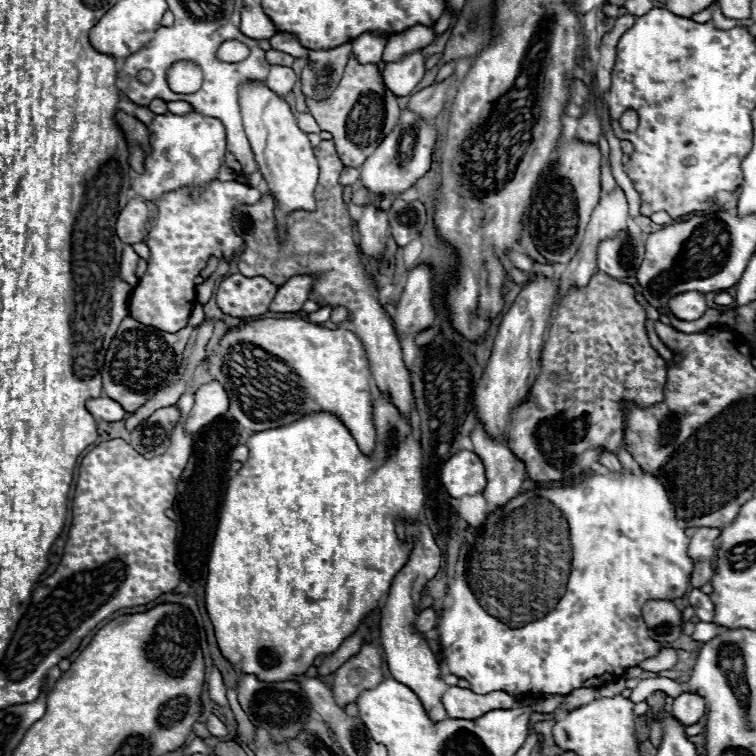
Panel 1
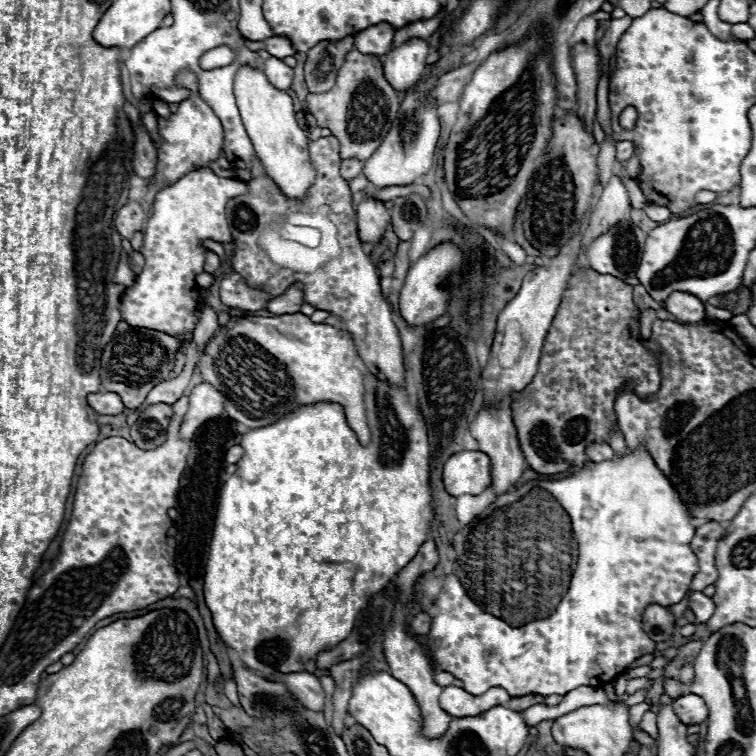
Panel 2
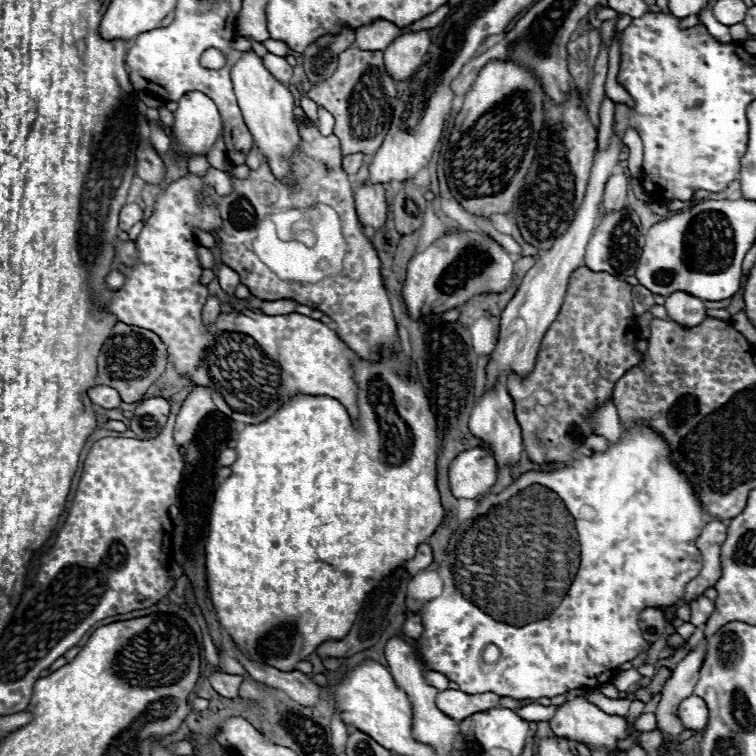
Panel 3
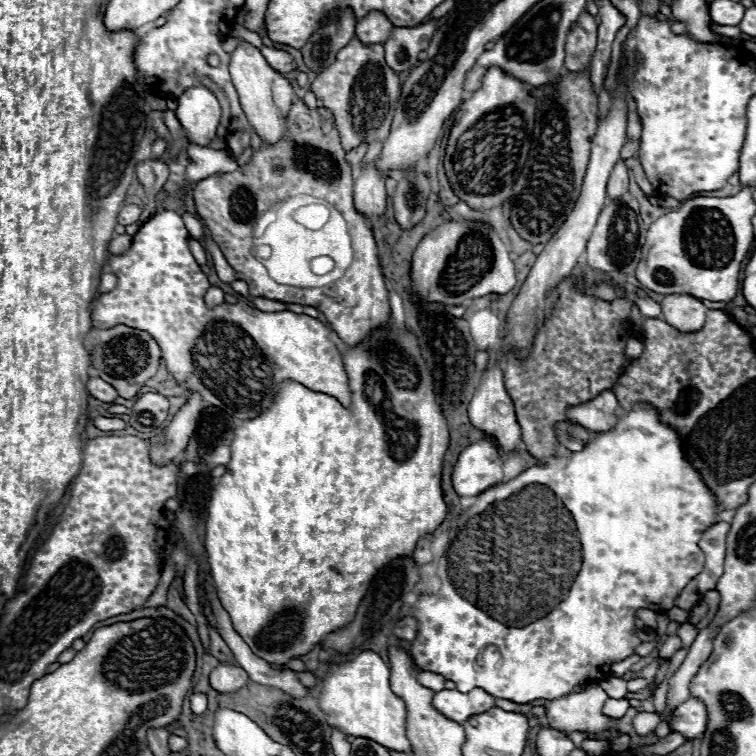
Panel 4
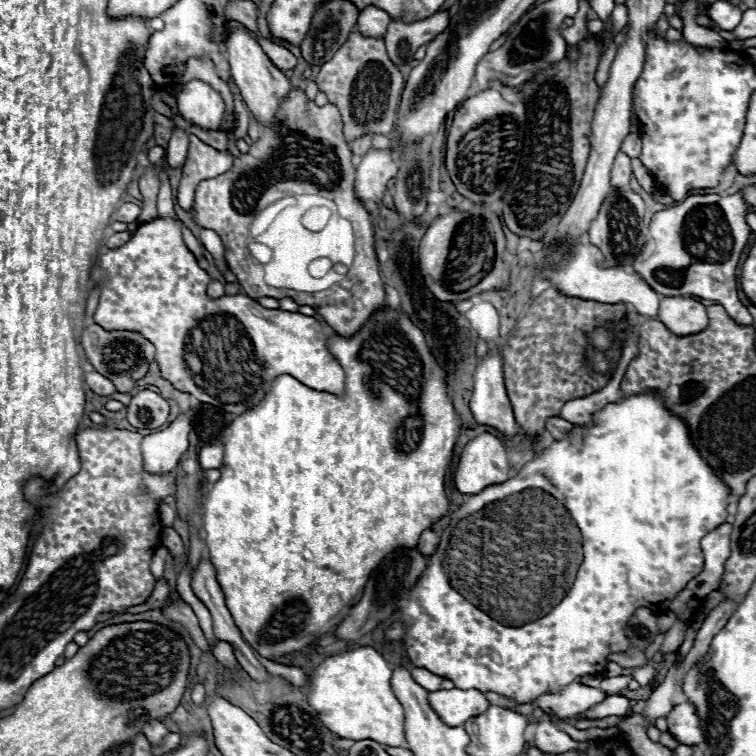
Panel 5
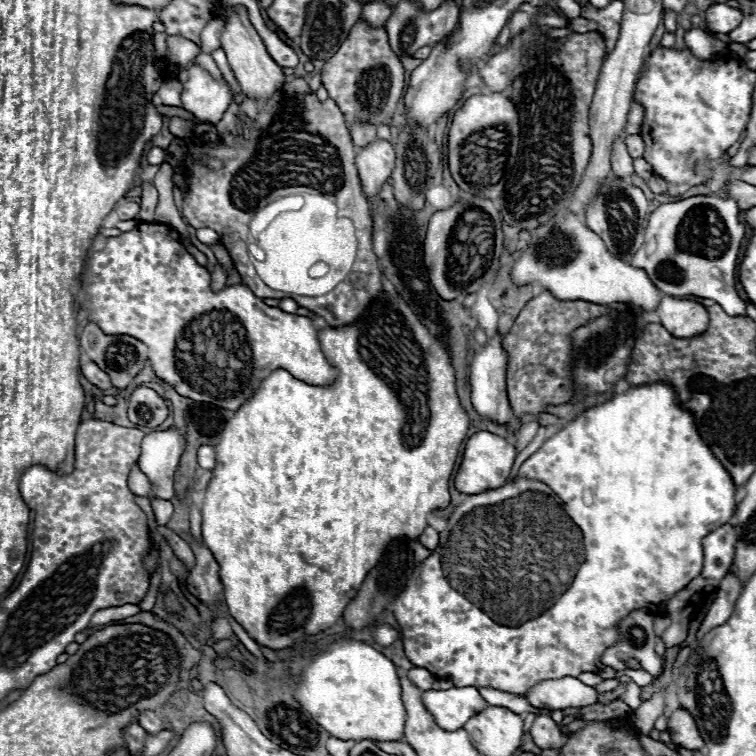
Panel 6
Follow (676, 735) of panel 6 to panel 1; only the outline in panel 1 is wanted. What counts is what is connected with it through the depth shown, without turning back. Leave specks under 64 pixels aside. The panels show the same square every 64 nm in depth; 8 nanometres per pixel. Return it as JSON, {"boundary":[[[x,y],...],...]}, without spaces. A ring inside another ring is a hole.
{"boundary":[[[684,692],[678,698],[674,698],[672,704],[672,716],[676,716],[684,726],[696,724],[706,712],[704,698],[694,692]]]}

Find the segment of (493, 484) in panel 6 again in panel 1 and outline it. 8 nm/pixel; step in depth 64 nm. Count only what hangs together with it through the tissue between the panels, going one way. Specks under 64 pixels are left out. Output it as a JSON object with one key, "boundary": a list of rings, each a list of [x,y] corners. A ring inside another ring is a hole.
{"boundary":[[[468,450],[454,454],[444,464],[440,478],[452,498],[480,494],[486,486],[482,462],[474,452],[468,452]]]}

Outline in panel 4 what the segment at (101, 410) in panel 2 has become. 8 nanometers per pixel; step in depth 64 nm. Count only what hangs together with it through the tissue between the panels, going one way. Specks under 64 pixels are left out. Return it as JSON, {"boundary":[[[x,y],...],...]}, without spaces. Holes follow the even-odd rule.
{"boundary":[[[90,378],[88,384],[86,384],[86,388],[88,388],[90,396],[94,396],[96,400],[106,402],[106,404],[114,404],[116,398],[118,398],[118,392],[108,382],[104,382],[100,378]]]}

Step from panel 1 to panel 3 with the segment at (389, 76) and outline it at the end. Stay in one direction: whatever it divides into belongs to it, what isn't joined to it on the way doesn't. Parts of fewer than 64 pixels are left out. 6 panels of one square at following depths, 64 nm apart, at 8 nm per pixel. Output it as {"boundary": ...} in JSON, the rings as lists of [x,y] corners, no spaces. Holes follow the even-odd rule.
{"boundary":[[[406,32],[400,34],[386,50],[384,50],[384,66],[394,82],[404,82],[420,70],[424,64],[424,54],[430,48],[428,32]]]}

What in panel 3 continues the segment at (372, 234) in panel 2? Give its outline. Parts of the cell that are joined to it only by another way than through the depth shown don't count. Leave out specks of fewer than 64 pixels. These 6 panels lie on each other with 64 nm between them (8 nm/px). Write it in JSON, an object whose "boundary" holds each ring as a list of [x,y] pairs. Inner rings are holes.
{"boundary":[[[364,184],[356,188],[356,212],[366,230],[378,232],[386,222],[386,194],[382,184]]]}

